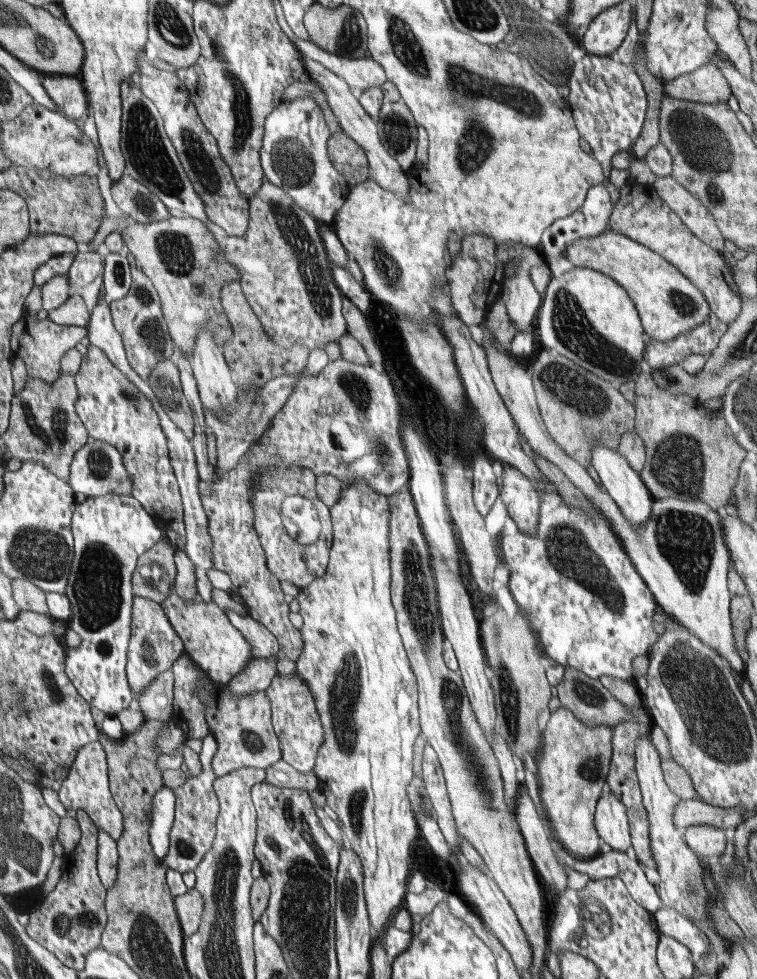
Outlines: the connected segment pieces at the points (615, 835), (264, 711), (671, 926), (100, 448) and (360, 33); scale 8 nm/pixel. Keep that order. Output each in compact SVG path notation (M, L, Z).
M612 789L604 792L596 811L596 828L614 851L626 852L631 845L630 820L625 804Z
M215 682L215 690L197 688L197 698L205 702L210 734L217 740L217 749L212 759L213 771L218 777L240 768L268 768L283 756L282 744L271 720L271 700L266 690L233 695L228 685Z
M660 908L656 912L657 924L660 932L674 938L676 942L686 946L689 952L698 958L699 955L707 954L711 946L705 935L696 930L693 923L686 920L680 912L671 908Z
M90 439L84 448L80 448L71 464L69 484L76 493L85 494L87 497L97 497L107 494L131 495L133 482L124 465L123 454L111 444Z
M315 2L304 15L303 23L310 33L312 43L325 52L348 59L360 59L365 56L368 40L367 21L358 9L352 8L347 2L332 10Z

